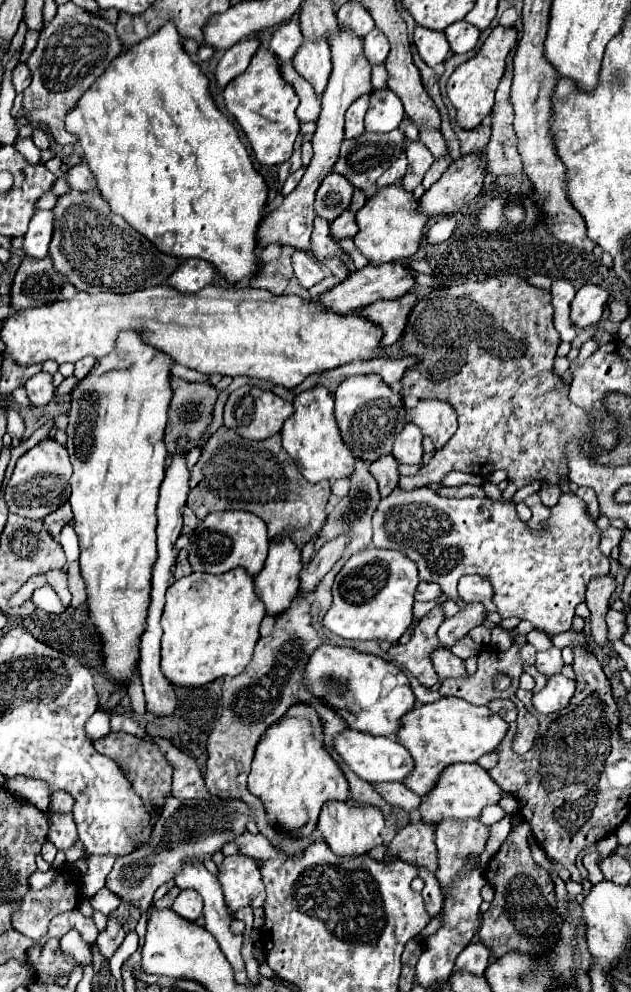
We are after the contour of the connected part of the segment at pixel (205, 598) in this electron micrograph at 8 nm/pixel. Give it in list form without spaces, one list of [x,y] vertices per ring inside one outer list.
[[[242,567],[224,575],[190,573],[176,579],[166,593],[162,615],[162,673],[178,685],[206,685],[218,677],[238,675],[250,663],[266,607],[254,591],[254,577]]]

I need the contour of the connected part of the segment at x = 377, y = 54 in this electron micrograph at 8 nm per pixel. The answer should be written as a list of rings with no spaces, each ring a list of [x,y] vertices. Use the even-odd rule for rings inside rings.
[[[374,27],[374,29],[364,37],[364,55],[366,55],[368,61],[374,65],[374,63],[384,63],[388,51],[390,51],[388,39],[384,37],[384,33],[382,33],[378,27]]]

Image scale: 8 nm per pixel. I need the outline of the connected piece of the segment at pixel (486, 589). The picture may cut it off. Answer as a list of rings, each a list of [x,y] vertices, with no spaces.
[[[466,575],[458,583],[458,595],[466,603],[482,603],[488,611],[496,611],[496,605],[492,603],[494,591],[488,579],[478,577],[478,575]]]

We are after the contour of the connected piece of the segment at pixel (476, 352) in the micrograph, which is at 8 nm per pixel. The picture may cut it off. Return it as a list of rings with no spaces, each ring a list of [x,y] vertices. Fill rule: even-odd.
[[[500,275],[484,281],[466,281],[448,289],[436,289],[414,305],[400,343],[404,355],[414,355],[418,359],[414,367],[404,371],[400,381],[402,395],[440,399],[450,403],[458,413],[458,431],[454,437],[436,451],[430,463],[424,465],[416,477],[400,477],[400,489],[414,491],[416,487],[440,483],[450,471],[488,477],[502,469],[506,471],[508,481],[516,487],[524,487],[534,479],[542,479],[550,485],[558,483],[560,477],[566,477],[564,445],[570,437],[586,439],[592,421],[584,419],[584,411],[568,399],[569,385],[552,371],[560,335],[552,323],[550,291],[536,289],[518,275]],[[484,313],[492,317],[492,323],[484,323]]]

